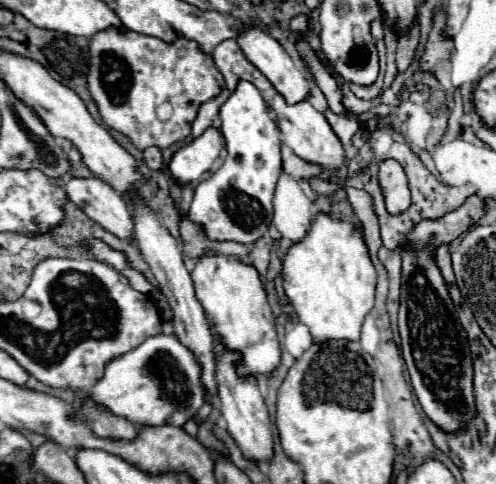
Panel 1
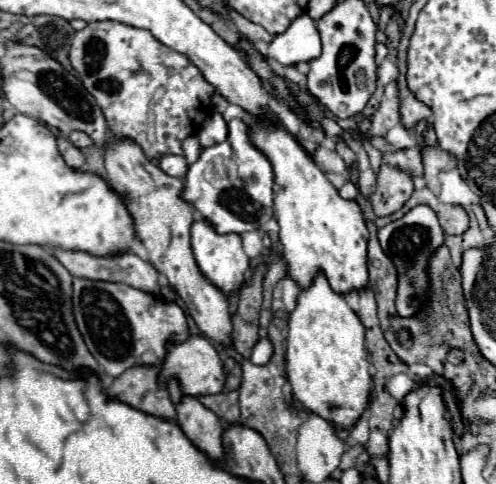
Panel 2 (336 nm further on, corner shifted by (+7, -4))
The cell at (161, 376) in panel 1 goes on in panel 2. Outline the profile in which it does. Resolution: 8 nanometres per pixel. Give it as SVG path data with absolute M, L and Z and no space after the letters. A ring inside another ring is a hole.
M190 335L190 339L186 339L184 343L178 345L168 345L168 355L166 361L162 363L162 375L164 381L168 381L170 377L176 377L180 381L182 393L186 395L212 395L212 393L220 393L224 389L226 383L226 371L224 371L224 363L216 351L216 347L200 335Z

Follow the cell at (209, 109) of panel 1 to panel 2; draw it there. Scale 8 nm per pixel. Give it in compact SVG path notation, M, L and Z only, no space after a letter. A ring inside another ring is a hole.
M164 155L158 165L164 173L168 173L172 177L184 177L186 169L188 169L188 163L182 155Z

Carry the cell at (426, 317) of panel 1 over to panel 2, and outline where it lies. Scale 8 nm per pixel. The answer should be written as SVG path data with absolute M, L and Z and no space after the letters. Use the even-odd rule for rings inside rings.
M418 205L412 211L408 211L402 219L388 223L386 227L378 229L378 241L384 249L384 253L394 261L398 269L398 297L396 297L396 309L402 317L414 315L426 301L428 291L428 259L430 255L444 243L444 231L436 219L436 213L428 205Z

